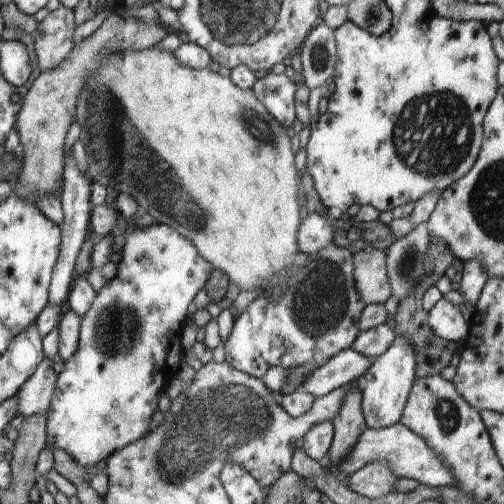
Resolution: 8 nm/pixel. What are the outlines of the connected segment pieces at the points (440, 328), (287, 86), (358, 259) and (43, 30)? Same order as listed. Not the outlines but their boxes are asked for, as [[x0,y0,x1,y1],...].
[[427,297,472,342],[253,72,297,130],[353,245,391,305],[32,5,77,71]]

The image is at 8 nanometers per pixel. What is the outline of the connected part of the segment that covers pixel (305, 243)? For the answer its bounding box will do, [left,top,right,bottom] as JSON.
[297,213,336,253]

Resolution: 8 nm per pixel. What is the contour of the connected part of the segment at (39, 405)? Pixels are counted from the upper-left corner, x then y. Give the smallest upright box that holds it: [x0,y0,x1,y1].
[15,358,58,417]

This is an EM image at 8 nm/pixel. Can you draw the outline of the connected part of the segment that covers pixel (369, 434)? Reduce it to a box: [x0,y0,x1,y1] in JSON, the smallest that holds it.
[324,422,456,489]

